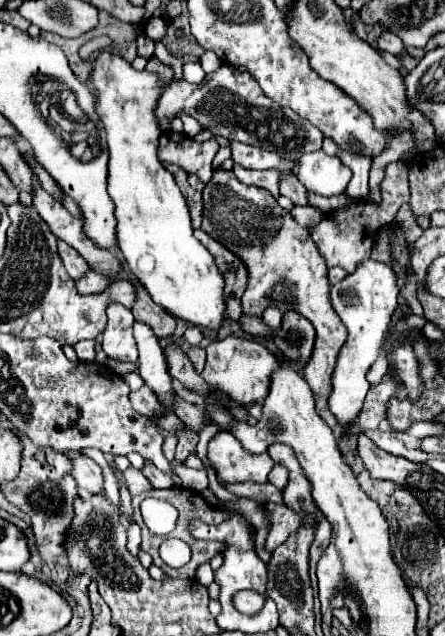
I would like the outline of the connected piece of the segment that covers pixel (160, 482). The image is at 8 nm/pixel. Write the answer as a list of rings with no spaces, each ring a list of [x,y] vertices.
[[[146,462],[142,474],[150,480],[152,488],[176,488],[182,484],[182,480],[178,478],[176,472],[160,472],[156,466],[152,466],[150,462]]]

